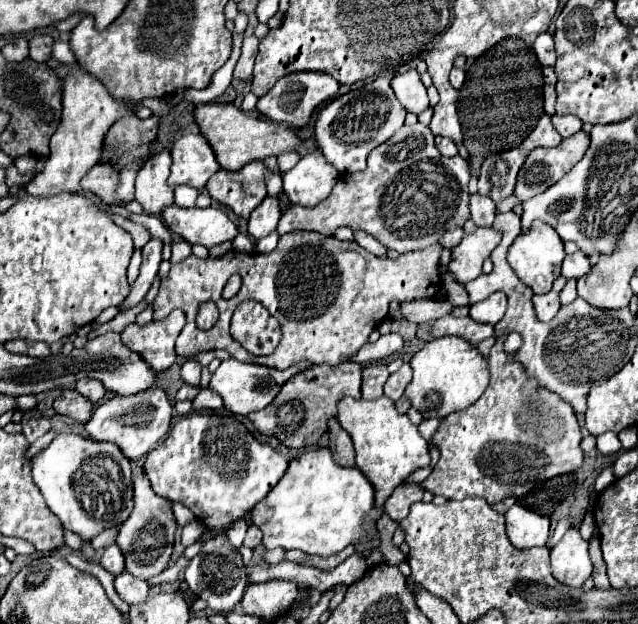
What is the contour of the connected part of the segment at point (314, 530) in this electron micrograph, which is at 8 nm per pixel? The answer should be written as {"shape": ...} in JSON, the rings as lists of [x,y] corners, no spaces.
{"shape":[[[325,447],[309,449],[289,463],[281,481],[253,509],[251,523],[263,531],[267,549],[301,549],[309,555],[333,555],[347,545],[367,541],[363,517],[373,509],[375,491],[357,467],[339,467]]]}

